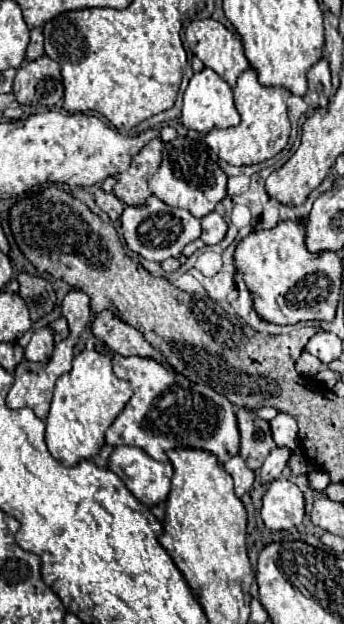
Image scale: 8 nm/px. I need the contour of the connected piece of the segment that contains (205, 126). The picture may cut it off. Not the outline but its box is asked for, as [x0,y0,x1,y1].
[182,67,240,133]

